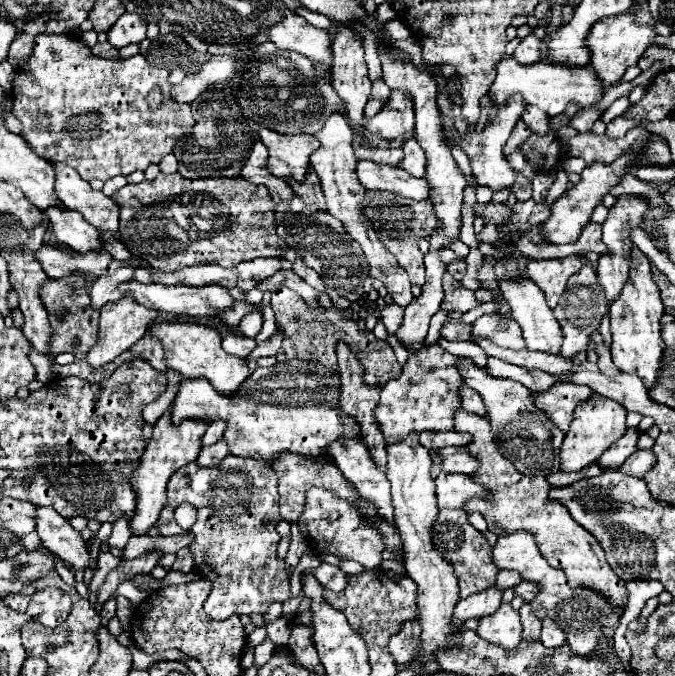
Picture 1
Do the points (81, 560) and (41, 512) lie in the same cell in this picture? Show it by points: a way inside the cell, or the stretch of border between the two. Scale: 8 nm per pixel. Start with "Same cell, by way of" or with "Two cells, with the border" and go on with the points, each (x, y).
Same cell, by way of (64, 548), (47, 531)

